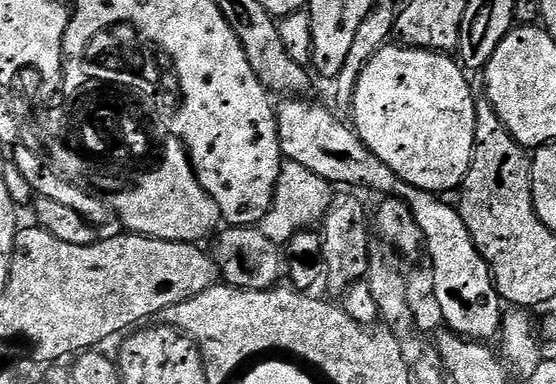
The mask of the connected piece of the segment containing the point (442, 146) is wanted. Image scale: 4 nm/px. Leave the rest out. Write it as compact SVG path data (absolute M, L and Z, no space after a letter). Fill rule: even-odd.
M382 47L366 62L354 90L351 123L362 143L383 164L390 166L398 178L427 192L448 194L444 192L463 185L470 170L476 129L476 96L464 77L465 69L451 55L430 52L426 48L399 47Z

